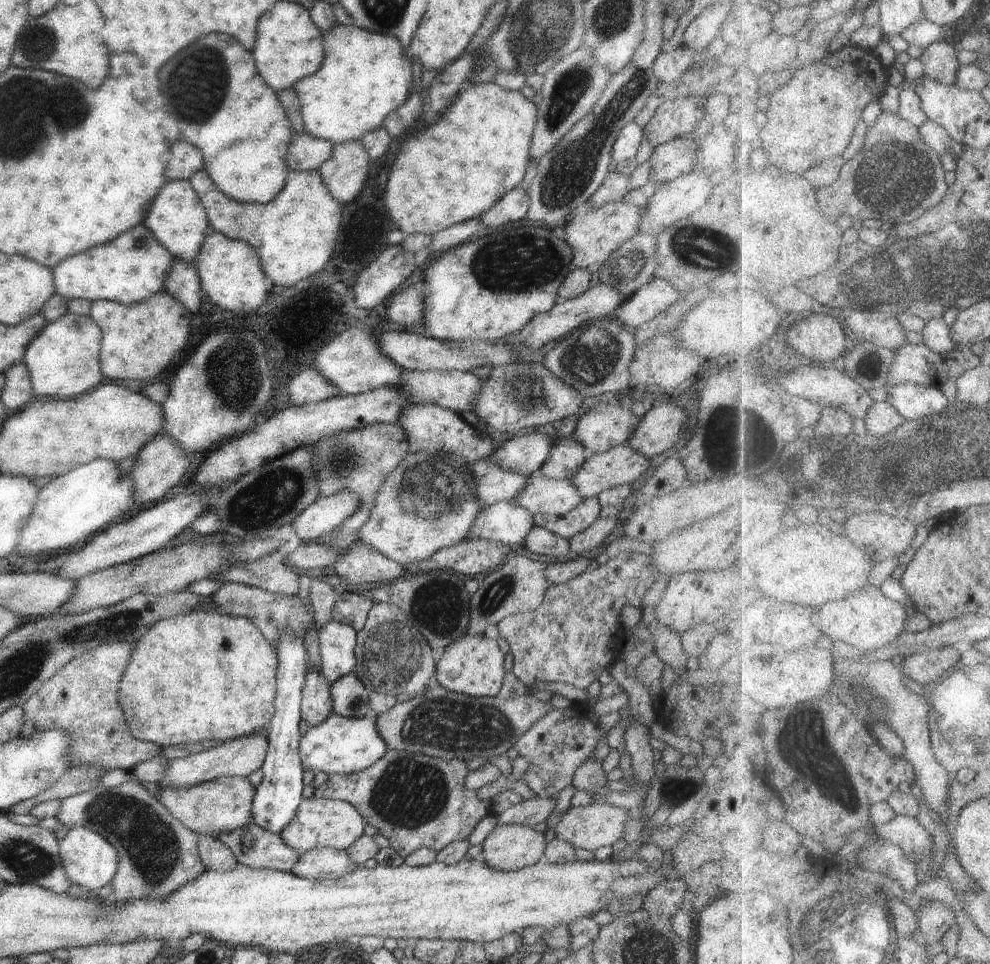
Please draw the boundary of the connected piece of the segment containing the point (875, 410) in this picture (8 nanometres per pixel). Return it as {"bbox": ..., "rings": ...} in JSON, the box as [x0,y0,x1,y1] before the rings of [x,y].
{"bbox":[866,400,908,436],"rings":[[[889,400],[875,401],[870,407],[869,415],[866,420],[866,426],[870,434],[876,436],[886,436],[894,430],[898,430],[902,424],[906,424],[908,418],[904,418],[896,406]]]}

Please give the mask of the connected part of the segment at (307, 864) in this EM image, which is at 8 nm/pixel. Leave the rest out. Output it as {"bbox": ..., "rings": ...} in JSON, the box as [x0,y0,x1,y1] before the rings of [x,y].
{"bbox":[289,847,362,881],"rings":[[[326,847],[301,853],[297,863],[289,871],[303,879],[323,881],[341,877],[358,867],[362,865],[354,864],[345,850]]]}

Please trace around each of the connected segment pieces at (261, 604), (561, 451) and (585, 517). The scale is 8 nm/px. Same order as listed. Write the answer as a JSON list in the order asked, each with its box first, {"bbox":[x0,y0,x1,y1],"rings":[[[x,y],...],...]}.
[{"bbox":[211,583,314,650],"rings":[[[222,583],[211,595],[218,604],[218,612],[231,615],[247,616],[262,632],[262,636],[269,640],[274,650],[277,649],[277,638],[282,631],[290,629],[297,637],[304,639],[304,633],[310,626],[314,626],[313,611],[304,606],[294,595],[277,595],[268,590],[262,590],[240,583]]]},{"bbox":[538,436,593,480],"rings":[[[572,436],[557,438],[549,457],[538,471],[543,477],[549,479],[568,480],[593,454],[592,450],[584,448]]]},{"bbox":[533,497,601,541],"rings":[[[590,497],[562,516],[535,514],[533,521],[536,527],[544,527],[569,541],[579,532],[586,530],[599,517],[601,508],[600,501],[596,497]]]}]

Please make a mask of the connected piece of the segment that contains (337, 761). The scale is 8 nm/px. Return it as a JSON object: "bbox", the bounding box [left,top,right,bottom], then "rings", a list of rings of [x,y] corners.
{"bbox":[299,714,388,775],"rings":[[[331,714],[317,727],[309,727],[300,739],[299,753],[304,770],[315,774],[349,775],[359,773],[378,762],[386,754],[388,746],[380,736],[375,717],[343,717]]]}

